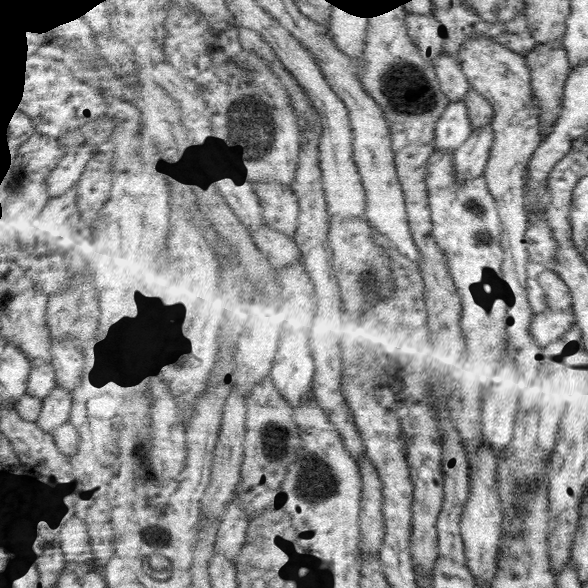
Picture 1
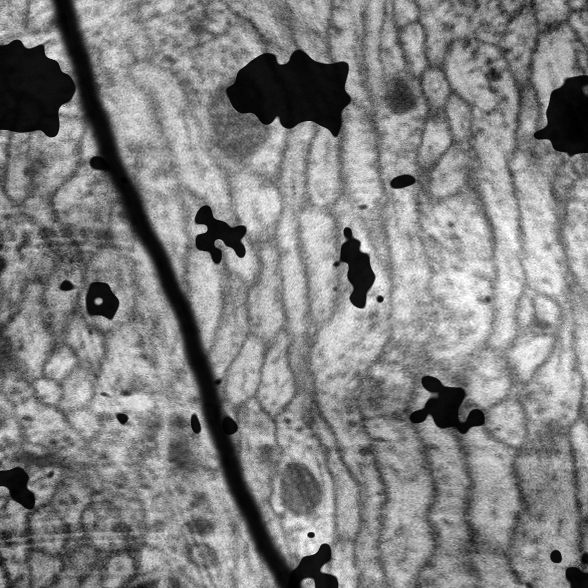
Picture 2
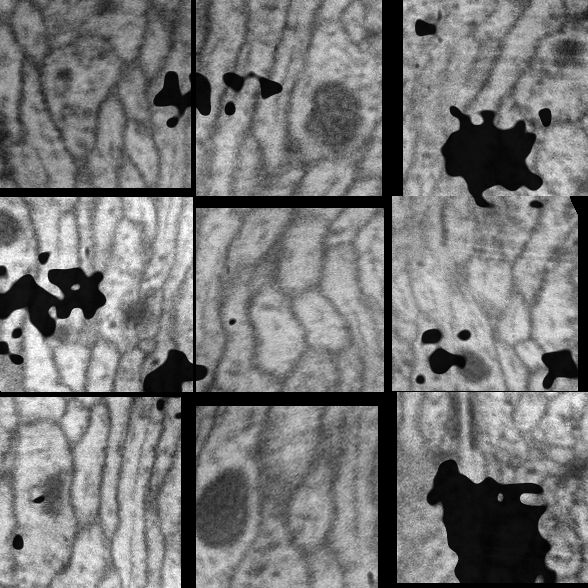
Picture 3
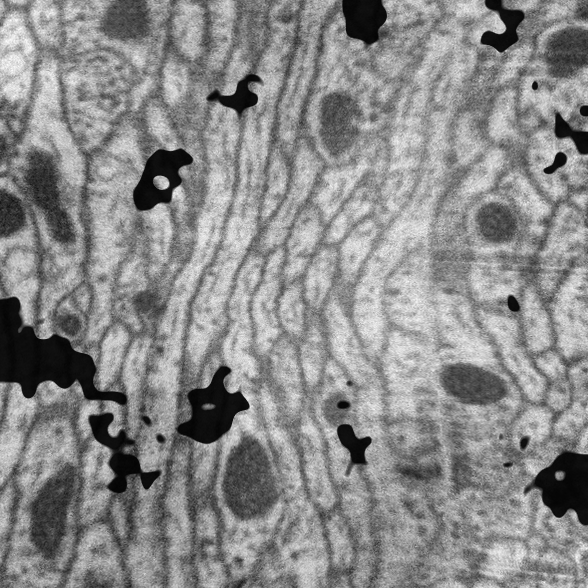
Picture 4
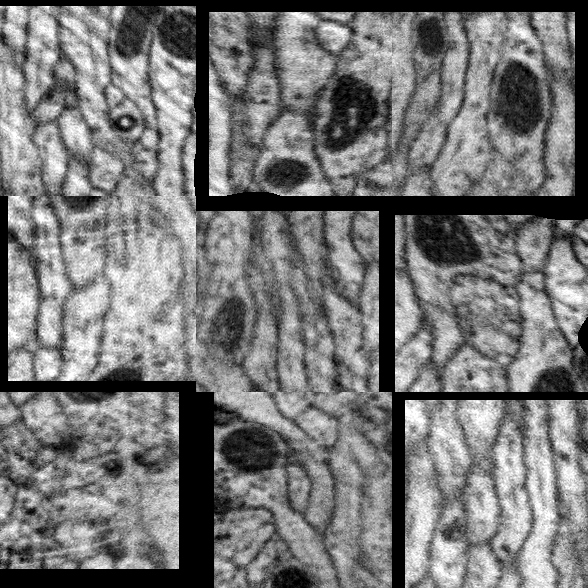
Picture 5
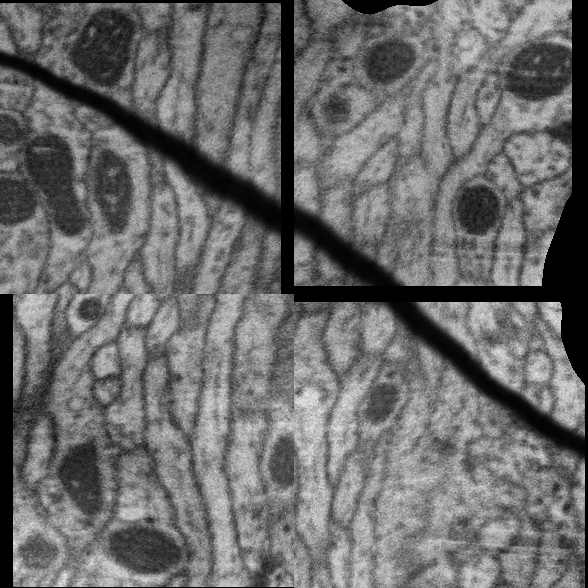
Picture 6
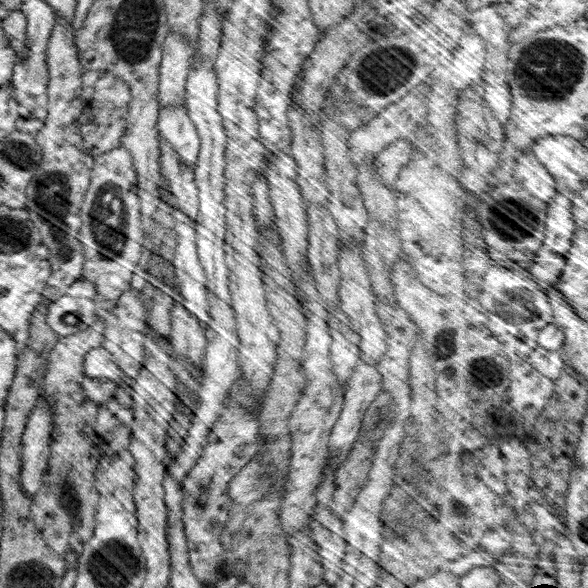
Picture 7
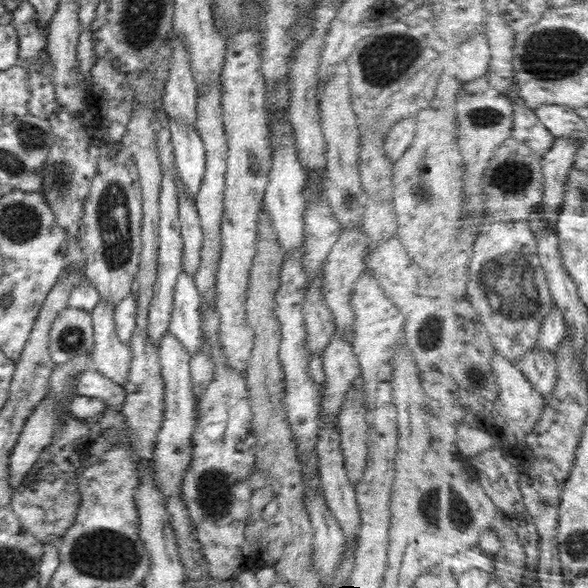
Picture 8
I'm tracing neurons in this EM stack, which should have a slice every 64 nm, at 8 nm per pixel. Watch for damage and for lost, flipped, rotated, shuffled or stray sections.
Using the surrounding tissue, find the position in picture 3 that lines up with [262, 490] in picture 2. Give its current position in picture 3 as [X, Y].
[273, 509]

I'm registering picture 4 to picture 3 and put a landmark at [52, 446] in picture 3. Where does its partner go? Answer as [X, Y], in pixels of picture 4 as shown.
[57, 457]

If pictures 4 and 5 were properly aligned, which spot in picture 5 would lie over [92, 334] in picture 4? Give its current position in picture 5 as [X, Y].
[105, 130]

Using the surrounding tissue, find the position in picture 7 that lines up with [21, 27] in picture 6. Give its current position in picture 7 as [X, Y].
[58, 10]

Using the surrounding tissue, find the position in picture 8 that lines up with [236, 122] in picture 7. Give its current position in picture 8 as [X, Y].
[241, 128]

